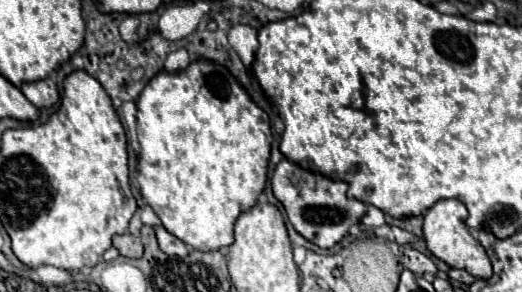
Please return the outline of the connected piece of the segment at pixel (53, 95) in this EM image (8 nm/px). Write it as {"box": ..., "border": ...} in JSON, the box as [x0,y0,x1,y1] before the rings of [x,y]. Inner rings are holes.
{"box":[22,78,60,108],"border":[[[50,78],[32,82],[32,84],[24,84],[24,86],[22,86],[22,94],[24,94],[36,108],[52,108],[52,106],[60,100],[58,86],[56,86]]]}

